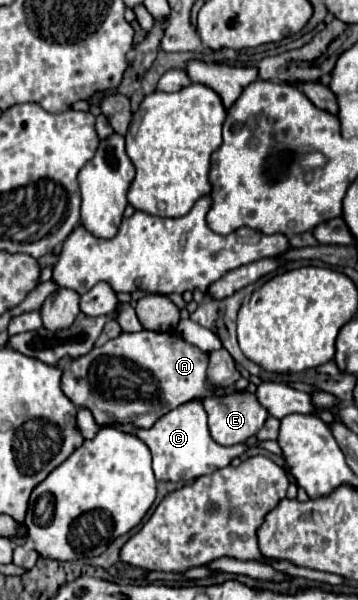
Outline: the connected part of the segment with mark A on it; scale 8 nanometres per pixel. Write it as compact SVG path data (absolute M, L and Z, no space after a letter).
M149 329L121 333L103 347L95 347L85 357L73 359L63 369L63 393L77 405L93 413L97 425L137 425L149 429L157 417L177 409L185 401L223 397L227 387L209 387L207 381L209 353L187 343L177 331L155 333Z

